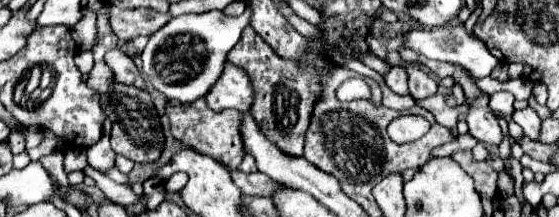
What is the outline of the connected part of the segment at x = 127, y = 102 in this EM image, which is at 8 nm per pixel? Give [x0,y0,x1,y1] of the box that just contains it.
[88,19,164,161]

